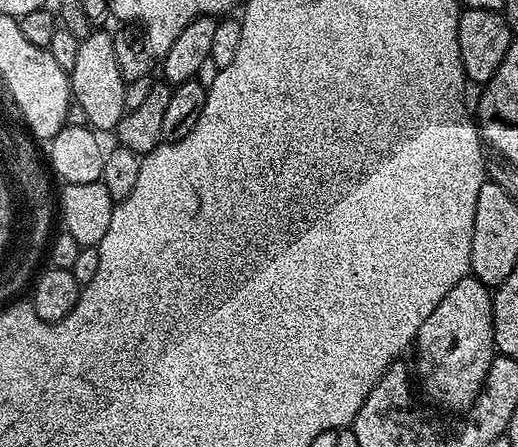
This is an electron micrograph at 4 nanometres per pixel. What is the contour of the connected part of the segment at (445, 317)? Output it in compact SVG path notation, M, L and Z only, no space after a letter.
M465 277L438 301L434 313L422 321L422 325L416 334L414 352L416 351L416 367L414 363L414 375L424 386L424 391L436 403L441 403L448 411L467 412L475 399L480 396L480 390L484 388L484 382L488 376L488 370L498 352L494 341L494 329L492 328L492 297L493 292L485 287L482 281L474 277Z

